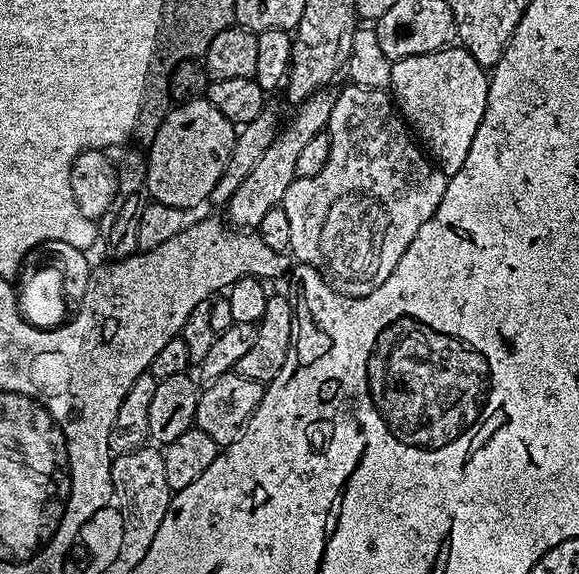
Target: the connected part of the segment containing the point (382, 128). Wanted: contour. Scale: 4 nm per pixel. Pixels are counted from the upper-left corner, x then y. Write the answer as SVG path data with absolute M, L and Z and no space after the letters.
M345 85L343 90L338 90L326 128L331 135L329 163L317 175L296 177L289 191L285 191L281 208L289 215L290 252L294 260L312 265L339 293L364 297L377 291L393 275L393 267L401 263L401 255L413 243L413 235L429 223L445 195L448 174L442 173L417 144L387 89Z

